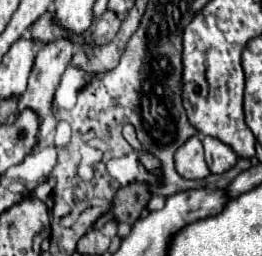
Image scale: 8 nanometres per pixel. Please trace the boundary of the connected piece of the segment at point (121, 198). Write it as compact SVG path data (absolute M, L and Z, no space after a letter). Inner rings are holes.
M133 181L125 187L121 187L117 193L115 193L115 199L113 199L113 215L117 221L125 221L125 223L135 223L143 209L147 207L147 201L151 199L151 193L149 193L149 185L147 183L139 183L139 181Z

